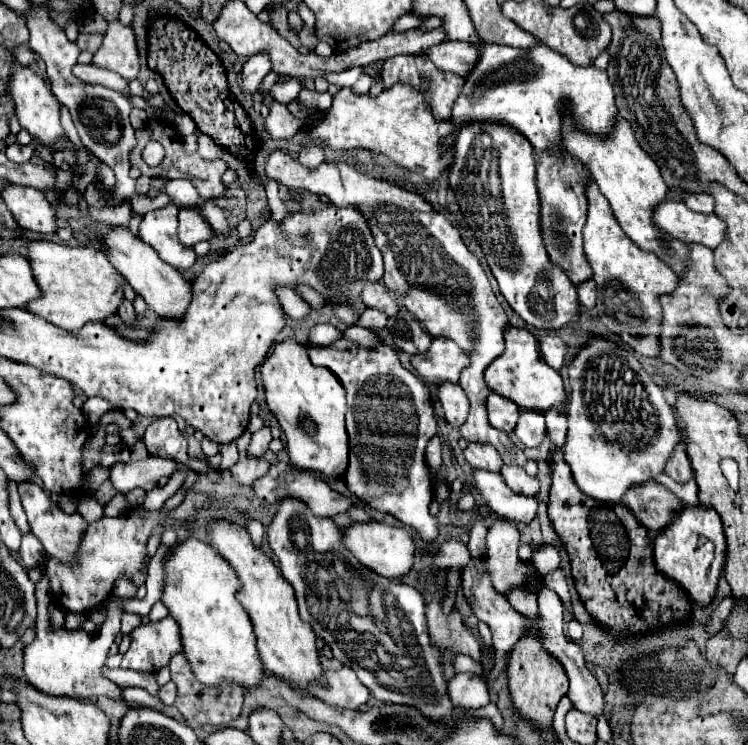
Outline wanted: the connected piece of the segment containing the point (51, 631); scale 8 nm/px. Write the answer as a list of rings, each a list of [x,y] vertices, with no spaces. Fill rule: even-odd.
[[[113,596],[109,604],[103,608],[105,622],[101,624],[101,634],[89,636],[81,630],[69,630],[69,628],[53,628],[51,616],[45,606],[39,608],[37,616],[37,636],[33,644],[21,650],[23,656],[23,672],[27,680],[37,686],[41,692],[53,694],[53,696],[75,696],[75,698],[91,698],[91,696],[107,696],[113,700],[121,700],[121,688],[107,680],[101,674],[101,668],[109,656],[109,648],[115,642],[115,636],[121,628],[121,616],[123,608],[121,604],[125,598]]]

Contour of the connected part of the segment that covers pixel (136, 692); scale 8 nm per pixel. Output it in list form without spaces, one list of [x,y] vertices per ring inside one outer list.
[[[123,688],[123,700],[127,704],[135,704],[135,706],[153,708],[163,714],[166,712],[165,705],[159,700],[158,697],[151,696],[149,692],[141,690],[141,688]]]

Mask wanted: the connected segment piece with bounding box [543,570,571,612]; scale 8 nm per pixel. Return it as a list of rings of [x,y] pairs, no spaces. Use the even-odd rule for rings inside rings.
[[[553,570],[553,572],[547,572],[543,576],[543,584],[551,590],[555,590],[559,594],[559,598],[563,600],[563,606],[571,612],[571,602],[569,602],[569,590],[567,590],[567,582],[565,582],[565,576],[561,570]]]

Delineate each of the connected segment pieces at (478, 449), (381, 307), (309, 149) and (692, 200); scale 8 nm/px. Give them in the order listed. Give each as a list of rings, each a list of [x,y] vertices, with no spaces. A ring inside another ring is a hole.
[[[469,442],[467,448],[463,450],[463,454],[465,454],[465,460],[473,468],[499,472],[499,468],[503,466],[503,460],[501,460],[499,452],[495,448],[489,448],[489,444],[473,444],[473,442]]]
[[[381,284],[369,286],[369,288],[363,292],[363,304],[365,304],[367,308],[375,308],[375,310],[379,310],[379,312],[385,312],[387,316],[395,316],[397,310],[399,310],[397,300],[395,300]]]
[[[305,146],[305,148],[299,152],[299,156],[297,156],[297,162],[303,164],[305,168],[309,168],[309,170],[317,168],[323,160],[325,160],[325,154],[323,154],[321,146]]]
[[[687,194],[685,196],[685,206],[691,208],[693,212],[701,212],[701,214],[711,214],[713,212],[713,198],[709,194]]]

